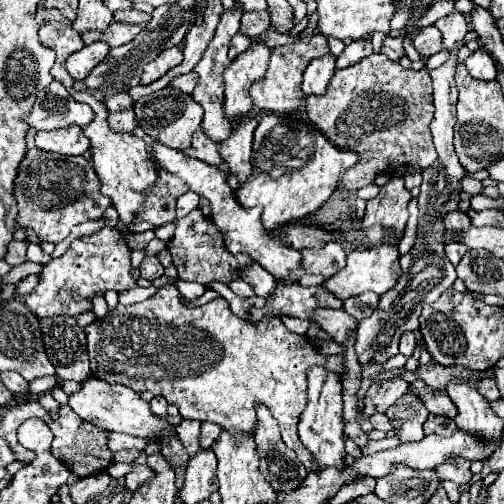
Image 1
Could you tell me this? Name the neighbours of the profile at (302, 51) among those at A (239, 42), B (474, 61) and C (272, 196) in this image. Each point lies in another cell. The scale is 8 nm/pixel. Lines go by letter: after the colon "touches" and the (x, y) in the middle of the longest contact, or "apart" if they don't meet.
A: apart
B: apart
C: touches (281, 115)

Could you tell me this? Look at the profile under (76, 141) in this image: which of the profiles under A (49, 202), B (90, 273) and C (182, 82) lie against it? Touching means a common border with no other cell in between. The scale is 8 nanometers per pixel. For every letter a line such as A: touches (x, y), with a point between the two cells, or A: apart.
A: touches (57, 153)
B: apart
C: apart

